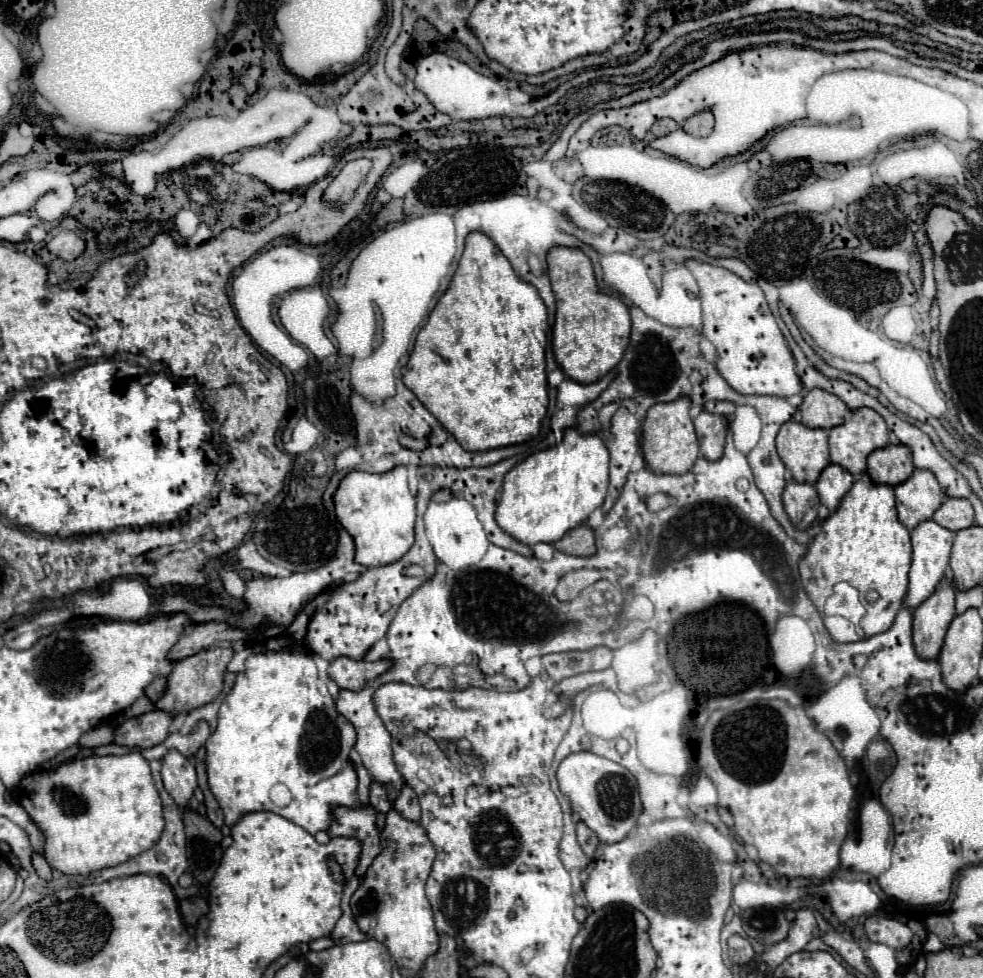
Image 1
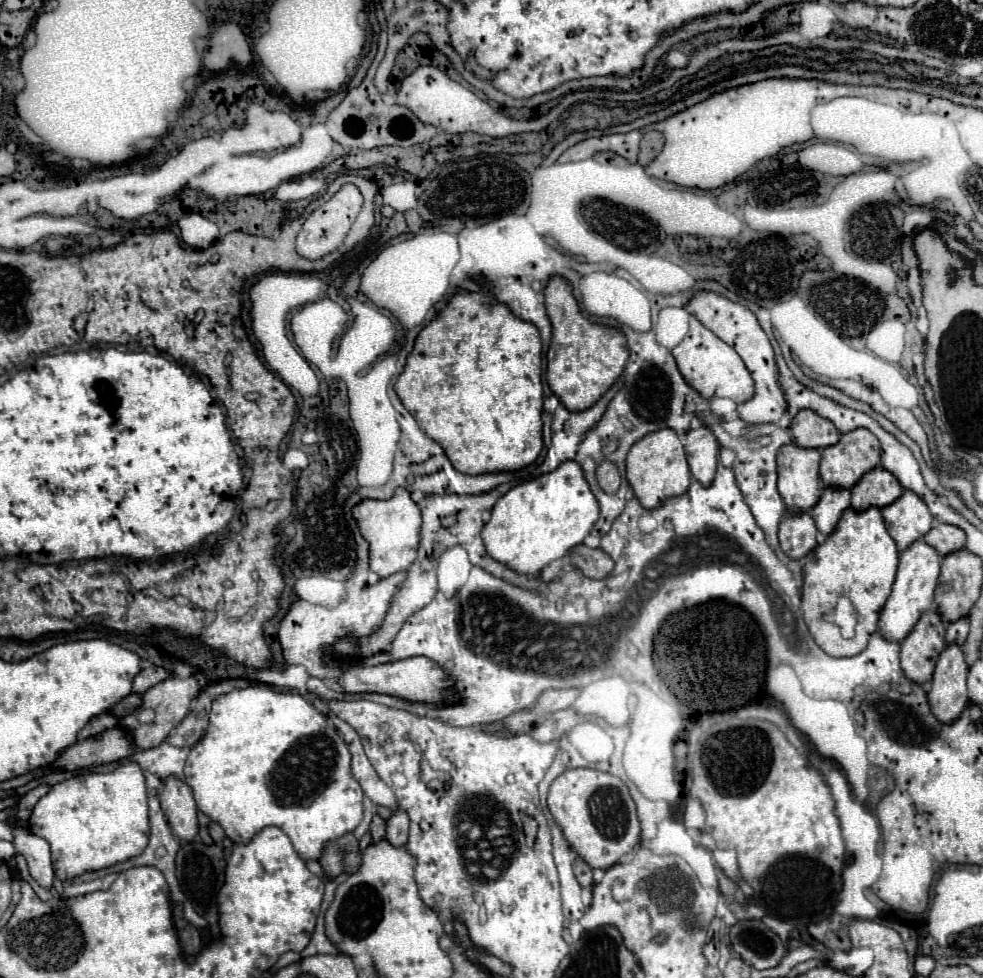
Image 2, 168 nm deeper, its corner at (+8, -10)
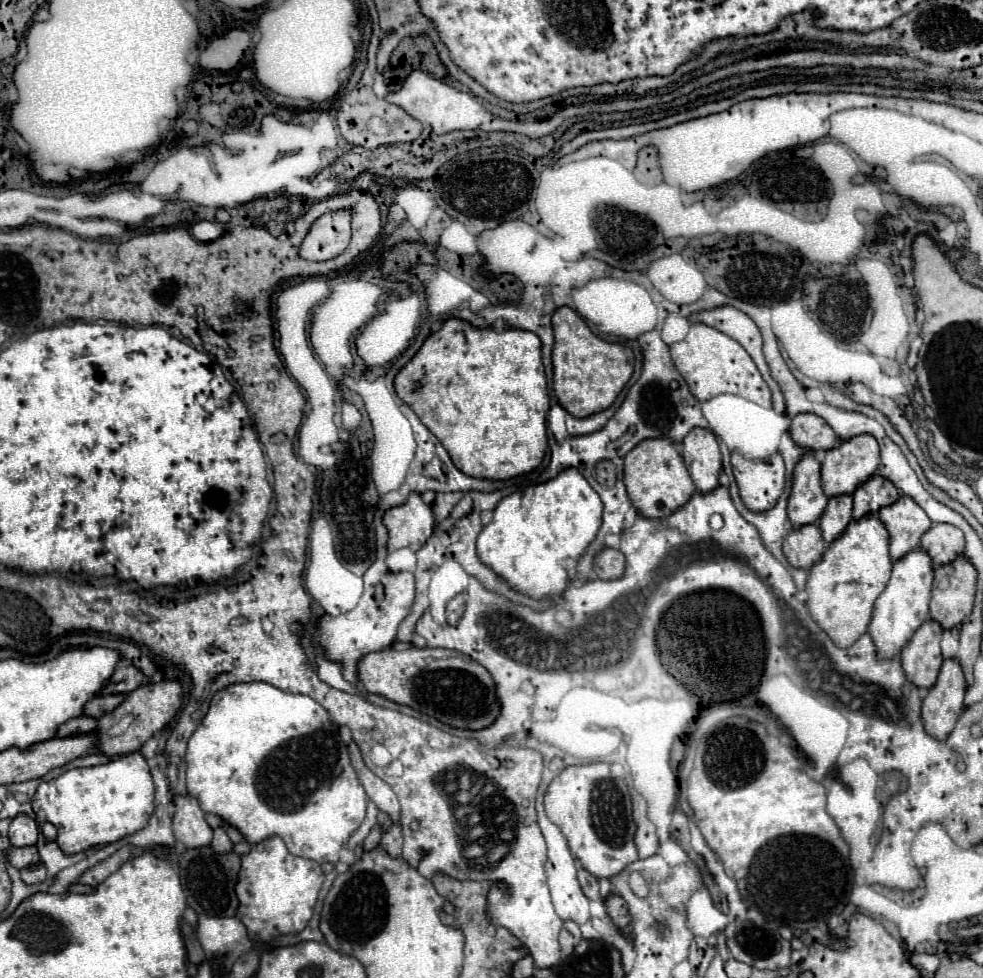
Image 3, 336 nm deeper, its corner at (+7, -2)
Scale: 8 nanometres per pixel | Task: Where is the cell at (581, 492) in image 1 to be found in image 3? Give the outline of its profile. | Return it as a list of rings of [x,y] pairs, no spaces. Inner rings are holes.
[[[569,467],[547,483],[503,497],[493,509],[493,521],[477,537],[477,553],[495,573],[503,573],[513,589],[533,599],[559,595],[571,583],[561,561],[585,553],[601,525],[601,511],[599,495],[575,467]]]

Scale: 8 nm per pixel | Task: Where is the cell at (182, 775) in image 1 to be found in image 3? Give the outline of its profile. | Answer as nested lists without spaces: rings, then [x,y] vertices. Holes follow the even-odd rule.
[[[175,795],[175,815],[173,815],[173,833],[175,839],[185,847],[209,845],[213,831],[205,821],[205,813],[199,807],[199,801],[191,795]]]

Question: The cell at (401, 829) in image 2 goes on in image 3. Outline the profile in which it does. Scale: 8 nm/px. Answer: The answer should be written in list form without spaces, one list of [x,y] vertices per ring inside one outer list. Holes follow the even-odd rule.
[[[395,823],[391,825],[381,839],[381,847],[391,855],[391,857],[399,857],[401,855],[401,845],[403,845],[403,831],[401,825]]]

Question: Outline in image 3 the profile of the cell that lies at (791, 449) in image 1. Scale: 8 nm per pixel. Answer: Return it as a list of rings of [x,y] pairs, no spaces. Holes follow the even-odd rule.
[[[807,451],[793,469],[793,485],[787,501],[787,513],[793,525],[807,525],[807,521],[817,521],[827,505],[819,469],[821,463],[811,451]]]

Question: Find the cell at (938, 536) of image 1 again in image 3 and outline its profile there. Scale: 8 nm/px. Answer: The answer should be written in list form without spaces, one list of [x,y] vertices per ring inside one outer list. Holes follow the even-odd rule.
[[[921,547],[909,551],[899,561],[895,561],[891,579],[885,591],[877,597],[873,619],[869,623],[869,635],[873,637],[879,649],[879,657],[899,655],[903,645],[915,633],[915,629],[919,629],[919,625],[929,617],[931,583],[933,583],[933,561]]]

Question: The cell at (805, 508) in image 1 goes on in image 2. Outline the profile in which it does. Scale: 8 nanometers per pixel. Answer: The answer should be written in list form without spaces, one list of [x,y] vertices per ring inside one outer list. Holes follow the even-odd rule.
[[[808,513],[786,515],[778,531],[782,551],[794,561],[802,559],[806,553],[810,553],[810,549],[818,545],[816,535],[818,535],[818,529]]]

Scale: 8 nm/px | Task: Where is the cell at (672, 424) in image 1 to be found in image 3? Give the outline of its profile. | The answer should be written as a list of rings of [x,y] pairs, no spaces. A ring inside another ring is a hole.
[[[667,437],[643,439],[625,457],[623,483],[627,487],[629,499],[643,517],[667,517],[677,507],[685,505],[695,491],[695,483],[683,463],[677,445]]]

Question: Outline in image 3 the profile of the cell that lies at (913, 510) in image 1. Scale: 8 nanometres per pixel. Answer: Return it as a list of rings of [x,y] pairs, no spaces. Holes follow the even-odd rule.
[[[907,495],[899,497],[893,505],[887,505],[879,511],[879,519],[889,531],[889,551],[891,559],[897,561],[907,551],[917,549],[921,535],[933,525],[927,513]]]

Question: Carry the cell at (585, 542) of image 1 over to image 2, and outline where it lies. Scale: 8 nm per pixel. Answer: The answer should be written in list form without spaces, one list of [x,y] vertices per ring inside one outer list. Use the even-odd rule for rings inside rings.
[[[578,545],[570,551],[570,561],[574,567],[580,567],[590,579],[604,579],[612,573],[614,561],[602,549],[590,549],[586,545]]]

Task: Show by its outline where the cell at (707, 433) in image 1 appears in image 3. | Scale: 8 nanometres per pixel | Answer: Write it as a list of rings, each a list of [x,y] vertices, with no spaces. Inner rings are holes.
[[[695,427],[683,439],[683,459],[697,485],[697,491],[707,493],[719,485],[721,451],[717,437],[703,427]]]

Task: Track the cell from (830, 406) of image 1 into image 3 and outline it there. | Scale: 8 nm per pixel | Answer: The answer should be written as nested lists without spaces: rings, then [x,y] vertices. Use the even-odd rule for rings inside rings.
[[[799,413],[791,423],[791,437],[803,449],[833,449],[839,445],[837,433],[827,425],[827,421],[813,413]]]

